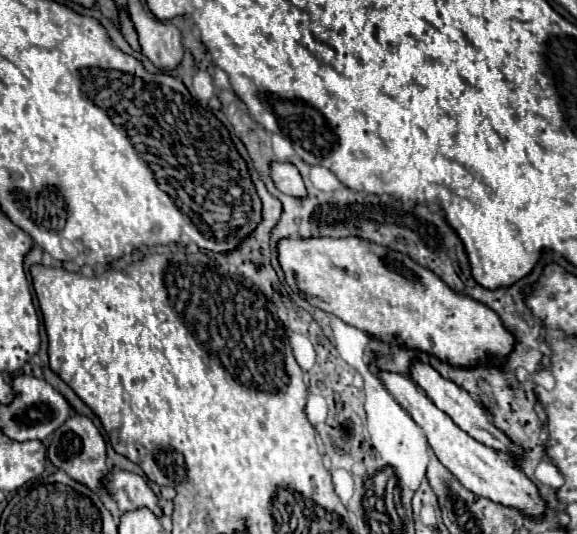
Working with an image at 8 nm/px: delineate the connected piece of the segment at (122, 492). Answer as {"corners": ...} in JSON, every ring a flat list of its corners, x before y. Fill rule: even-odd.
{"corners":[[114,468,104,480,104,488,110,492,112,500,118,504,118,510,122,514,128,512,128,510,148,508,158,518,162,518,158,498,142,476,138,476,134,472,124,472,124,470]]}

